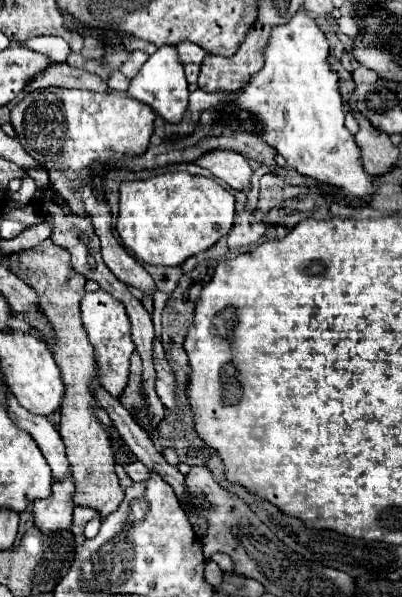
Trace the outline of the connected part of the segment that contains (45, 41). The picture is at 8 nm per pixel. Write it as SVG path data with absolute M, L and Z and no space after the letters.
M33 37L31 41L25 41L23 47L33 49L37 53L43 53L55 63L65 63L67 55L71 53L71 47L67 51L67 43L61 37Z

